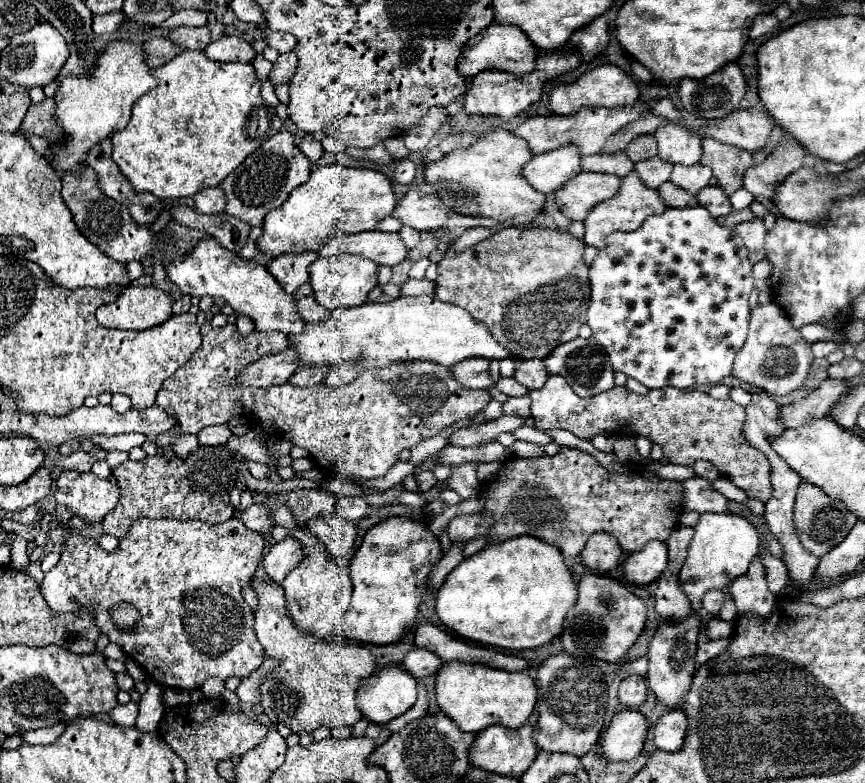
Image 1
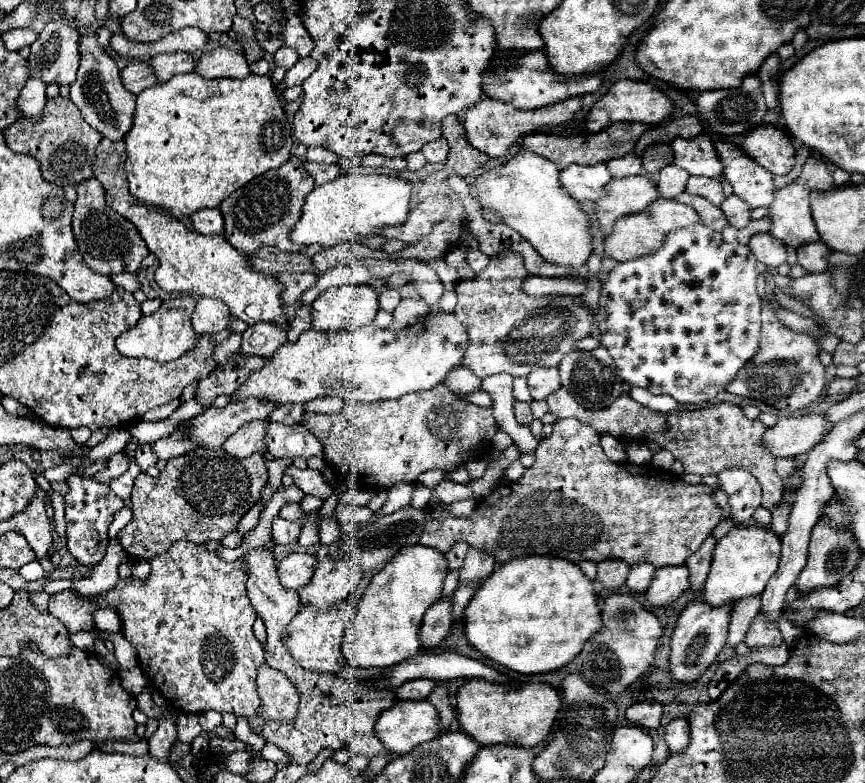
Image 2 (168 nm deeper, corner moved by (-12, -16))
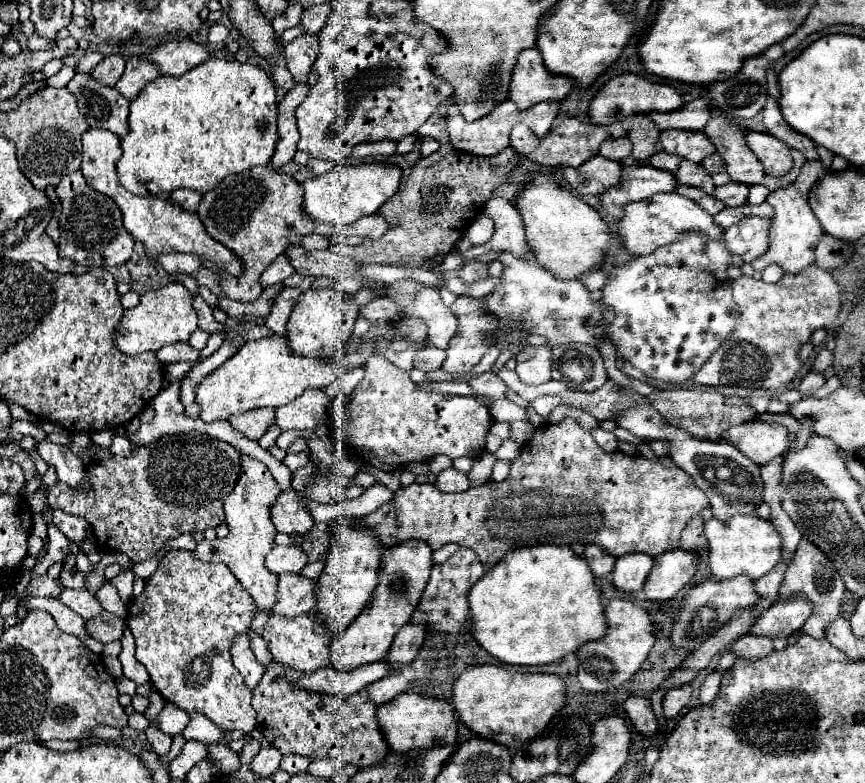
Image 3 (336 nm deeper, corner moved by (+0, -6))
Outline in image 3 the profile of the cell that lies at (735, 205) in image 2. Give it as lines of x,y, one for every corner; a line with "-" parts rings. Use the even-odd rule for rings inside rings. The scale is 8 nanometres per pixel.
728,182
728,184
724,184
724,186
718,186
718,188
714,190
714,196
716,196
718,200
722,200
724,206
736,208
736,206
746,204
748,186
738,184
738,182

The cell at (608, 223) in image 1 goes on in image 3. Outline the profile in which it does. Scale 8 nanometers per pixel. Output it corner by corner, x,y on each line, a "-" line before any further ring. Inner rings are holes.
676,192
670,194
654,194
650,200
640,200
640,202
630,202
624,206
624,218
618,222
618,236
624,242
624,248
632,256
640,254
650,254
656,248
674,242
680,234
684,232
702,232
710,238
722,238
724,230
720,230
714,222
712,216
708,216
696,202
690,198
684,198

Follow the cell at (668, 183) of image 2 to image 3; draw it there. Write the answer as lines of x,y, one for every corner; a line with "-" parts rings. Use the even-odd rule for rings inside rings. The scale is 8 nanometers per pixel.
658,152
658,154
654,154
654,156
650,158
650,164
652,164
652,166
656,166
656,168
660,168
660,170
666,170
666,172
672,172
672,174
676,174
680,162
682,162
680,156
666,154
666,152

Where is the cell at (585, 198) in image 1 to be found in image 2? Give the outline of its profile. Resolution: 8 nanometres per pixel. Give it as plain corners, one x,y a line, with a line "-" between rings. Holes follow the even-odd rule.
626,176
612,180
604,188
604,196
596,202
596,218
606,234
612,232
614,222
620,216
646,210
658,198
656,182
648,176

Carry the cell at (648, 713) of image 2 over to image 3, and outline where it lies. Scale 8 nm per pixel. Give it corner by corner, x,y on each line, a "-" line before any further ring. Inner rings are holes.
630,696
622,706
624,706
630,722
636,726
638,732
642,732
642,734
654,734
656,732
658,720
654,716
652,702
648,698

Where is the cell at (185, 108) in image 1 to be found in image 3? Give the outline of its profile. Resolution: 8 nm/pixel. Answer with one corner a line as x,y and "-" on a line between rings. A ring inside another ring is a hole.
210,58
208,62
188,70
184,76
158,76
142,88
136,100
130,102
128,134
120,140
122,156
116,162
120,184
128,192
140,196
168,196
178,188
206,194
228,174
270,162
278,140
276,114
274,82
262,68
252,64

